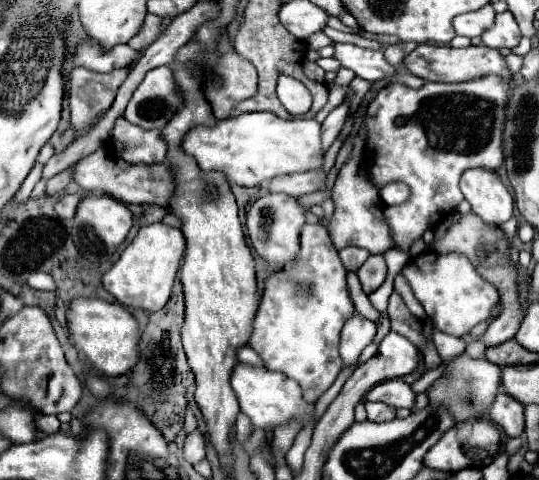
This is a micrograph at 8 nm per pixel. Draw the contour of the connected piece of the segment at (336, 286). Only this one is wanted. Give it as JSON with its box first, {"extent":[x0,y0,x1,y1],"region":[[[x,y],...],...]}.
{"extent":[249,224,355,404],"region":[[[305,224],[301,230],[299,256],[281,272],[269,276],[253,322],[249,346],[261,354],[267,370],[277,370],[295,378],[311,404],[331,388],[341,372],[341,358],[337,352],[339,332],[351,314],[355,314],[345,278],[347,270],[325,226]]]}

